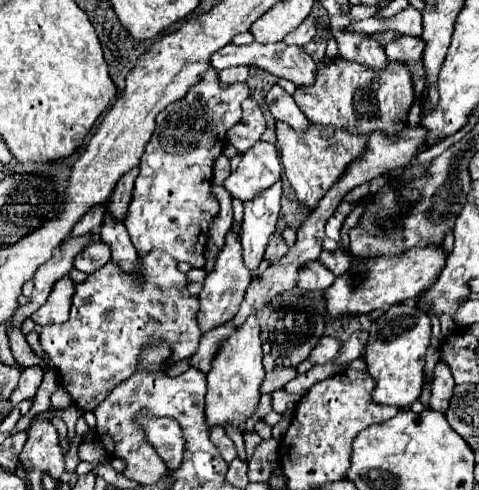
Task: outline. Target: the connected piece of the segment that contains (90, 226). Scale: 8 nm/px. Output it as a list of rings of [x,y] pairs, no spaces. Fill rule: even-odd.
[[[93,206],[93,210],[89,210],[89,214],[85,214],[85,218],[81,218],[81,222],[77,222],[77,226],[73,228],[73,234],[69,236],[83,236],[83,234],[91,234],[101,226],[103,220],[103,212],[105,208],[97,208]]]

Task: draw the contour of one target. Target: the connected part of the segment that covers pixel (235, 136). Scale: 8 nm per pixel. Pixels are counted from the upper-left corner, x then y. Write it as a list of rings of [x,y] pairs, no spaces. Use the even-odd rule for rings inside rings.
[[[249,96],[243,102],[243,118],[239,124],[235,124],[229,134],[227,134],[227,142],[233,144],[239,152],[247,152],[265,132],[265,118],[261,108],[257,106],[257,102]]]

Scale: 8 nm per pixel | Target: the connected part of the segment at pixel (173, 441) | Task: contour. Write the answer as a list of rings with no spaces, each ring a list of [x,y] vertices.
[[[143,418],[143,430],[149,442],[157,448],[159,456],[167,466],[167,472],[175,472],[183,460],[183,430],[175,418]]]

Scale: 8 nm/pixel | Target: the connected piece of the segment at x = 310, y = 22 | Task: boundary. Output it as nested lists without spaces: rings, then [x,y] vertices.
[[[307,16],[307,18],[303,20],[303,24],[301,24],[295,32],[291,32],[291,34],[285,36],[283,42],[287,42],[287,44],[297,44],[297,46],[305,46],[307,42],[313,40],[315,32],[317,32],[317,18]]]

